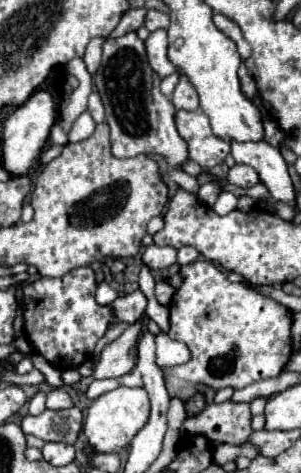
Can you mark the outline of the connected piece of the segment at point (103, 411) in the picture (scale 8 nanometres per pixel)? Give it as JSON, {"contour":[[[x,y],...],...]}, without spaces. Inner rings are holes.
{"contour":[[[117,386],[115,390],[105,392],[97,400],[91,402],[91,406],[87,408],[85,422],[83,422],[83,432],[89,440],[89,444],[97,452],[117,452],[133,440],[133,436],[145,426],[147,418],[149,418],[147,392],[139,390],[139,388]]]}

